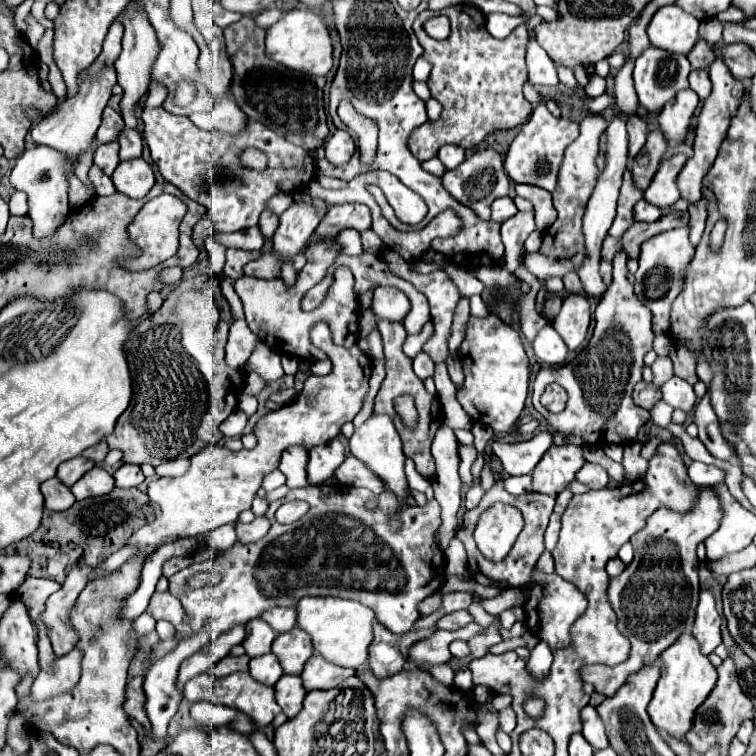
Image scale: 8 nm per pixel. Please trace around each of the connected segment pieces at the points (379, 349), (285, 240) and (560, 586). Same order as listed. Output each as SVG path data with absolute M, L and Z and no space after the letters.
M373 332L368 336L370 356L373 360L384 357L382 338L379 332Z
M291 202L291 206L279 216L279 228L273 236L275 252L281 256L283 262L293 260L293 256L307 246L319 220L321 218L311 202Z
M539 570L531 572L531 582L527 584L529 588L529 596L525 602L525 612L529 608L529 612L525 614L525 624L527 628L535 634L537 626L543 626L543 640L549 644L551 650L559 650L565 648L569 644L569 628L571 624L585 612L587 608L587 598L579 592L577 586L573 586L571 582L563 580L559 574L545 574Z

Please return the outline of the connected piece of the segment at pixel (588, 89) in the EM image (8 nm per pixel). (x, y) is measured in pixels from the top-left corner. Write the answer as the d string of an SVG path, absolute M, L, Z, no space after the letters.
M595 64L585 66L585 70L587 70L587 78L589 78L589 82L587 82L587 86L585 86L585 94L587 94L589 98L601 96L603 90L605 90L605 80L603 80L599 74L595 74Z

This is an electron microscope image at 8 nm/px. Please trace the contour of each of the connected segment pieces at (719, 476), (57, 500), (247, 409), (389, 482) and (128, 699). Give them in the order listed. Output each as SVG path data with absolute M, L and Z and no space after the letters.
M691 462L689 478L697 486L713 486L713 484L719 484L725 480L725 470L721 470L717 466L703 464L703 462Z
M51 478L51 480L43 482L41 484L41 492L45 496L45 508L55 510L55 512L67 510L75 502L73 492L63 482L59 482L59 478Z
M242 395L239 400L242 400L238 403L238 407L243 410L248 417L251 417L258 408L258 401L253 396Z
M379 414L379 416L371 416L361 428L355 428L353 436L349 438L349 452L359 458L367 468L371 468L381 480L387 492L395 494L399 504L405 504L407 496L409 496L409 488L407 488L407 478L405 478L405 454L403 454L403 444L401 438L391 422L389 416Z
M135 676L127 682L125 686L125 702L123 702L123 710L127 712L127 716L135 718L151 736L151 724L149 718L143 710L143 702L145 702L145 692L143 692L143 676Z

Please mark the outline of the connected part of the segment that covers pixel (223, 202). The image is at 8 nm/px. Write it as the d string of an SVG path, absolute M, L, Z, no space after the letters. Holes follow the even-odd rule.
M145 108L141 114L143 120L143 138L149 146L151 152L151 160L153 164L159 168L159 174L165 178L165 182L171 182L173 186L177 186L185 196L189 196L191 200L199 202L201 206L207 208L207 216L203 216L193 230L193 242L199 246L199 250L203 250L203 238L213 236L217 232L237 232L237 230L245 230L251 226L257 226L259 214L265 210L265 202L275 196L277 192L297 192L299 188L303 190L307 182L311 182L311 178L315 178L315 162L311 158L309 152L305 152L301 146L295 146L291 142L287 142L283 136L275 134L273 130L265 128L259 122L249 122L247 128L239 134L225 134L225 132L205 132L201 128L197 128L187 116L175 116L171 112L167 112L165 108ZM245 148L259 148L269 156L269 168L265 172L253 172L247 170L239 164L239 152Z

